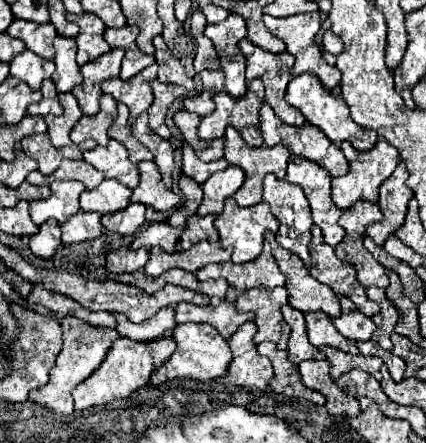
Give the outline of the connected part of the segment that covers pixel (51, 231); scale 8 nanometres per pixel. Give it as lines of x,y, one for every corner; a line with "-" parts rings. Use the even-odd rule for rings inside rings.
48,219
44,225
40,225
38,233
30,237
30,249
38,257
52,257
56,249
62,245
60,241
60,223
54,219

